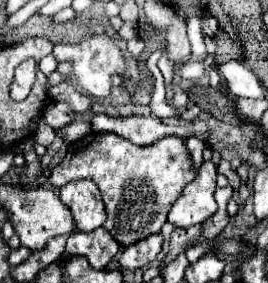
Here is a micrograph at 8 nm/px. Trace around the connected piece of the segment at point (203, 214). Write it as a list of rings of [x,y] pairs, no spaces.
[[[204,162],[198,168],[196,180],[192,180],[182,190],[182,196],[174,202],[168,214],[168,222],[178,228],[188,228],[208,220],[218,210],[214,190],[216,190],[216,166],[214,162]]]

